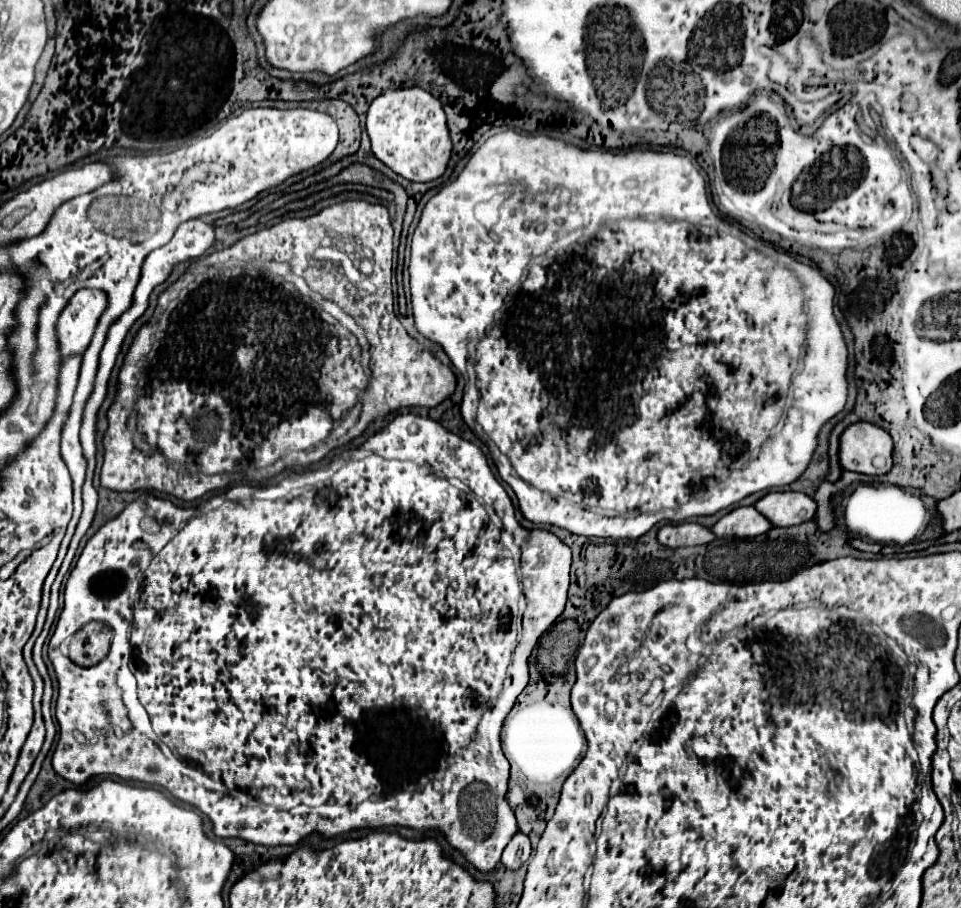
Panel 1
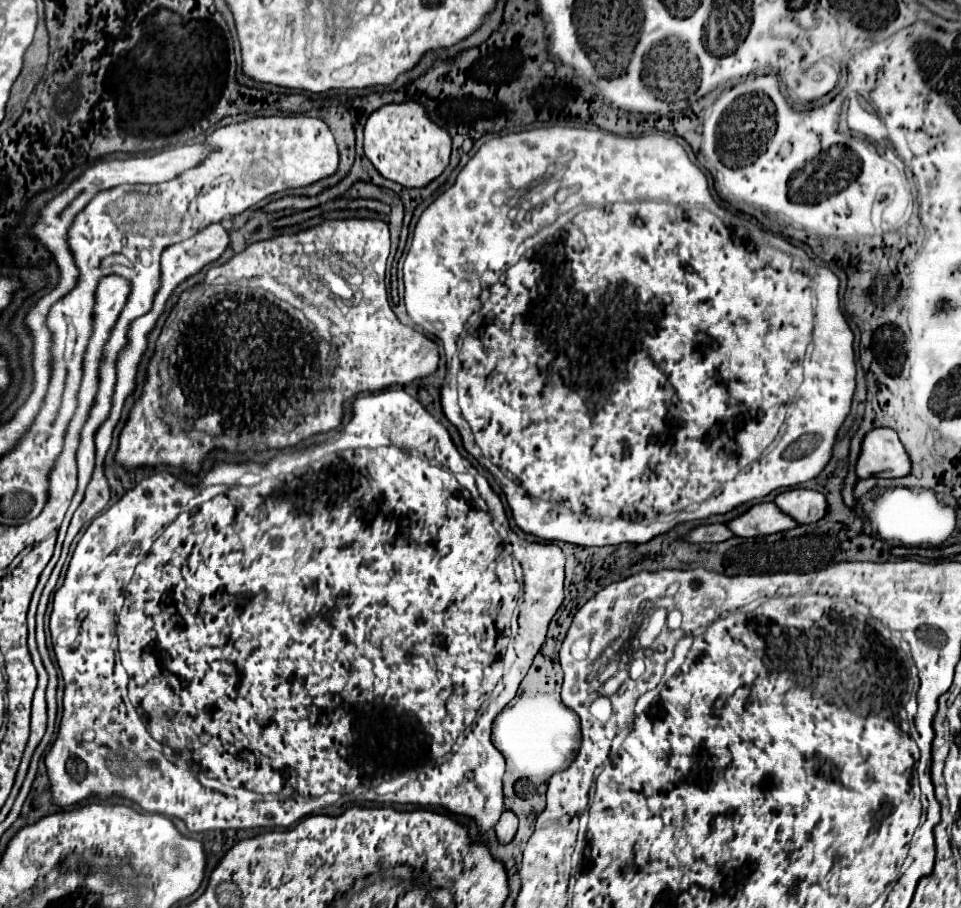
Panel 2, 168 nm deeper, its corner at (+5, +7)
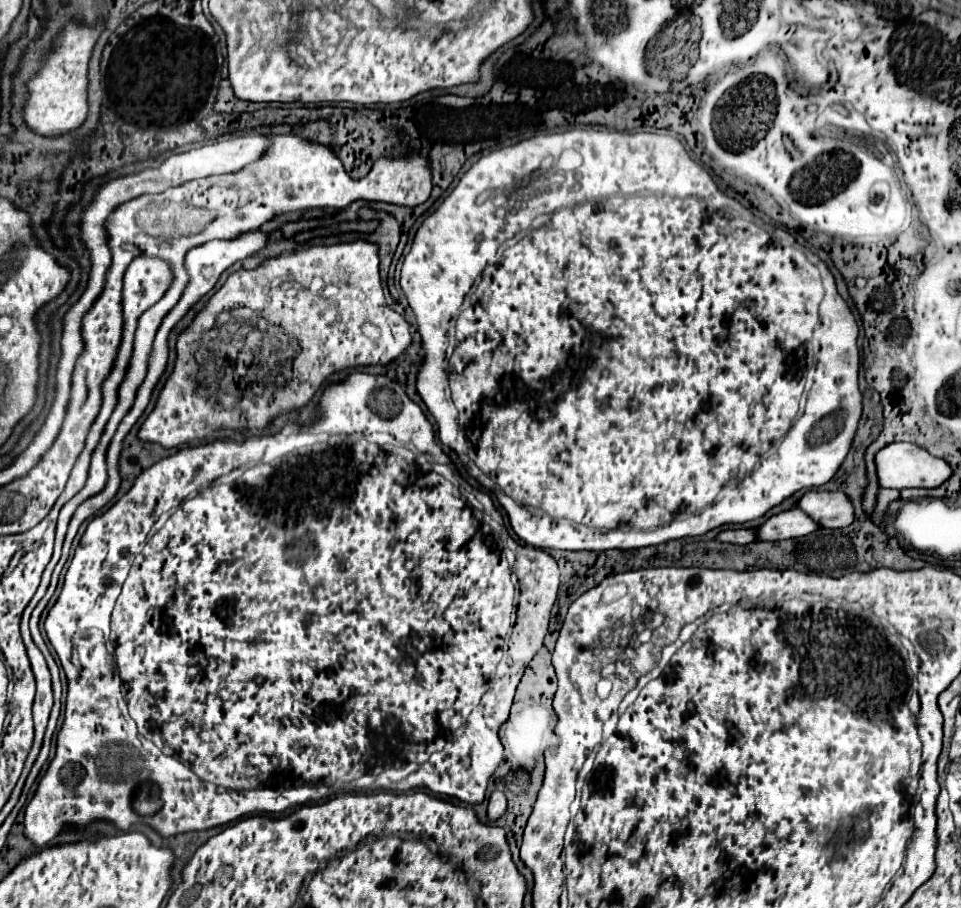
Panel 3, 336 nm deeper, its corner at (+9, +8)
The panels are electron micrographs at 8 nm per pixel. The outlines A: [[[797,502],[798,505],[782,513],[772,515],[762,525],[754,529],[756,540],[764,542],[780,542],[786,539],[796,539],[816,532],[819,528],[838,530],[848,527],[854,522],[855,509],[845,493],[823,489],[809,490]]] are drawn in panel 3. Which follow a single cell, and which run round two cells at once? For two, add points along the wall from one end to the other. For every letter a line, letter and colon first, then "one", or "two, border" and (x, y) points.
A: two, border (795, 507), (803, 510), (819, 527)

